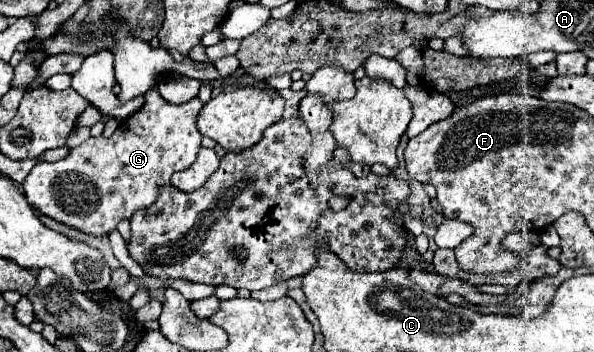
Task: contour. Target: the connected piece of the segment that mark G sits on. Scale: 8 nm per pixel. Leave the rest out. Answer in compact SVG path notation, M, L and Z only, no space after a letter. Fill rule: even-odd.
M156 87L146 91L144 99L146 103L140 107L140 111L126 117L112 133L112 137L90 137L80 147L72 149L68 157L56 163L38 163L22 183L30 205L36 207L40 213L88 235L106 235L116 229L120 219L130 219L134 211L152 205L158 197L158 189L170 183L172 173L182 171L196 161L202 139L196 127L196 119L204 103L194 97L186 103L176 105L166 101Z

